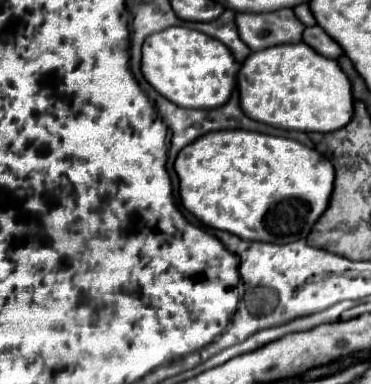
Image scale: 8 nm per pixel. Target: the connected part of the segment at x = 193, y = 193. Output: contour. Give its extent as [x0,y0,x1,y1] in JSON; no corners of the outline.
[175,130,335,244]

